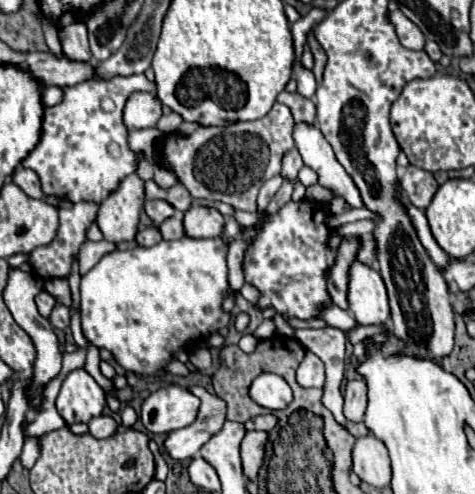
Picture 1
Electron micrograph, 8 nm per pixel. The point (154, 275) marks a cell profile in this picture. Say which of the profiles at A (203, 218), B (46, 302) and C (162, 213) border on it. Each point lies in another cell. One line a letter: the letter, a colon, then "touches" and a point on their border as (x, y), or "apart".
A: touches (202, 238)
B: apart
C: apart

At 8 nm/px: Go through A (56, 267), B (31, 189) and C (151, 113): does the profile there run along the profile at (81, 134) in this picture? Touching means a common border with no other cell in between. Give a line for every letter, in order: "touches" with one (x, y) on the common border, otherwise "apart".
A: touches (86, 200)
B: touches (38, 177)
C: touches (126, 102)

